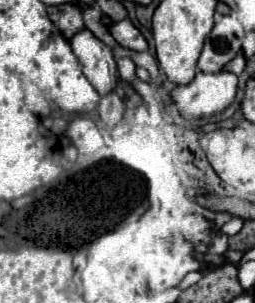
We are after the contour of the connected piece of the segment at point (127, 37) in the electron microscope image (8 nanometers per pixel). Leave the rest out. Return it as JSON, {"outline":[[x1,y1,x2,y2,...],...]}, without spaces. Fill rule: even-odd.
{"outline":[[129,19,119,21,119,23,113,23,111,25,111,33,113,33,115,41,121,47,127,47,131,51,147,51,149,49,145,37,141,35,141,31]]}

